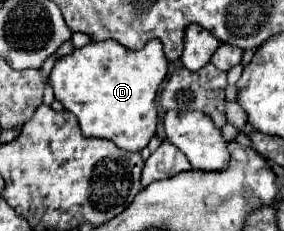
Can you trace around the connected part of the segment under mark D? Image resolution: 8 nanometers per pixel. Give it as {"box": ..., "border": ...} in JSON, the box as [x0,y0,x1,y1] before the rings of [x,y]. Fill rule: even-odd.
{"box":[49,40,169,152],"border":[[[115,40],[91,42],[69,56],[57,60],[49,74],[49,84],[65,110],[73,112],[87,138],[113,140],[129,152],[143,150],[155,134],[155,96],[169,70],[159,40],[151,40],[141,50],[127,50]]]}

